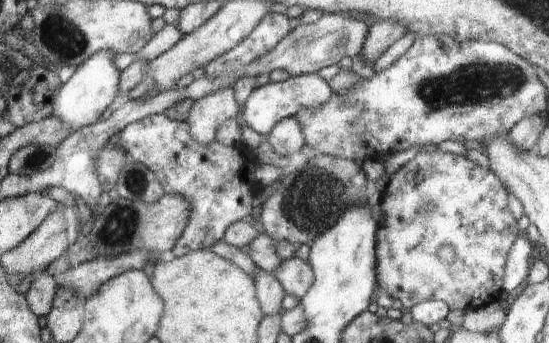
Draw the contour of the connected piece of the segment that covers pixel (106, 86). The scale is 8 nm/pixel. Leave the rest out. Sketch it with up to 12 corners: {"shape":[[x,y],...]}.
{"shape":[[111,51],[76,67],[53,115],[76,131],[100,119],[121,80]]}

